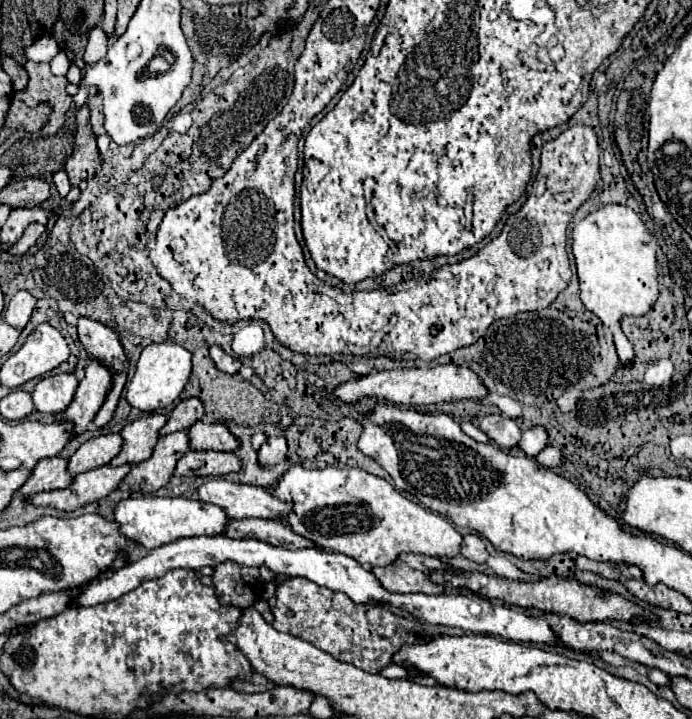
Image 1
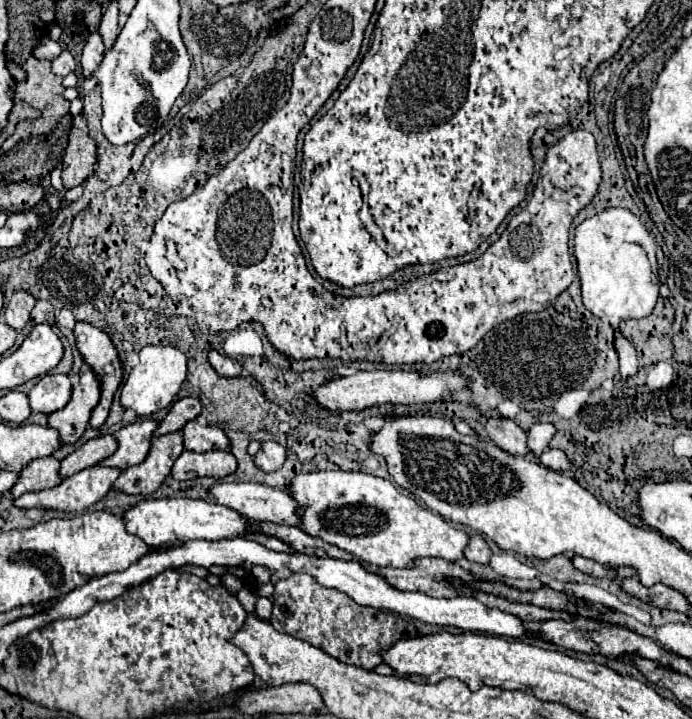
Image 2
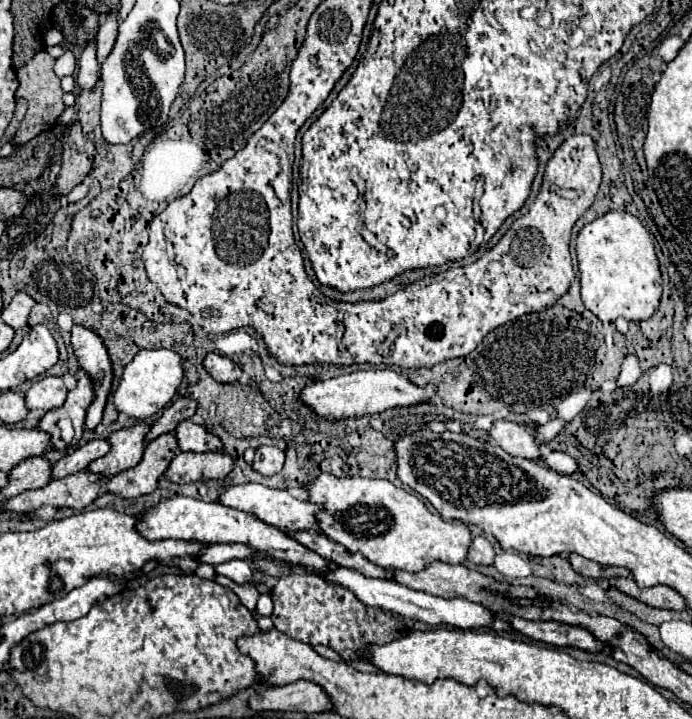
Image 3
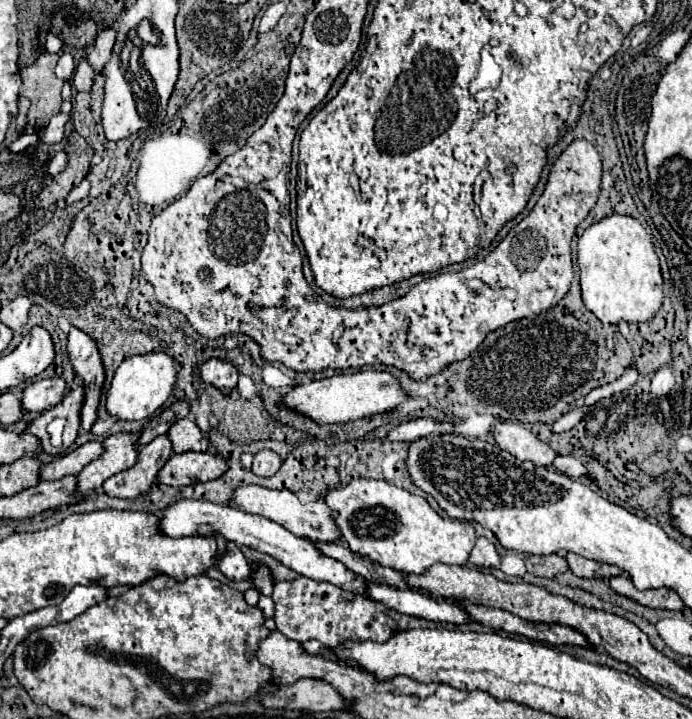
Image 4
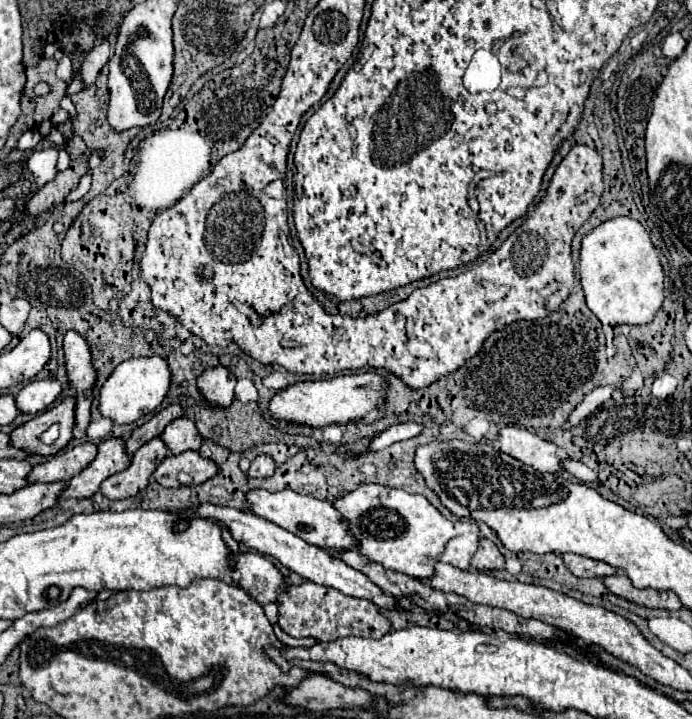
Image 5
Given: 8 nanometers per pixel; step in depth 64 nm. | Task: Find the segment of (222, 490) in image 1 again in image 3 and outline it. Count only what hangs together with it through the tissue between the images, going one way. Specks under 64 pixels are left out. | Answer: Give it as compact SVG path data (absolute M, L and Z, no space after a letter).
M240 484L240 486L226 488L220 496L220 502L230 508L254 514L260 520L264 520L266 524L272 524L272 526L288 530L288 532L300 532L300 530L320 532L320 526L316 520L316 512L320 510L320 506L316 506L312 502L302 502L302 500L294 498L288 490L276 490L276 488L268 488L262 484Z

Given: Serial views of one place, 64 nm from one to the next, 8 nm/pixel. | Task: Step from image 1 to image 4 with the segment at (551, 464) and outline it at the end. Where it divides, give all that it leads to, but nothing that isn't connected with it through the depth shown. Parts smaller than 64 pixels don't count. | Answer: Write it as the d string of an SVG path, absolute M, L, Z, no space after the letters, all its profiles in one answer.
M556 456L554 460L554 468L566 476L572 476L572 478L584 478L588 476L588 470L584 468L584 464L572 456Z

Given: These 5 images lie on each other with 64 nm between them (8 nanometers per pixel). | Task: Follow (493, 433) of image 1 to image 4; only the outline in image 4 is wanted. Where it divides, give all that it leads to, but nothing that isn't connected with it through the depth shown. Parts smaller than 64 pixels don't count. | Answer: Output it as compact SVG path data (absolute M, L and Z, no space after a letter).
M498 422L494 440L498 448L510 452L518 460L530 460L536 468L552 466L552 460L558 456L548 444L538 440L536 434L514 422Z

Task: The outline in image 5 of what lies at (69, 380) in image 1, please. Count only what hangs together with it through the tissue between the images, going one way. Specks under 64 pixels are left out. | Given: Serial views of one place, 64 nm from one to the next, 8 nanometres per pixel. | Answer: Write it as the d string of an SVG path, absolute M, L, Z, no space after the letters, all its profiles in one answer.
M56 378L52 380L34 380L26 384L16 398L16 406L20 412L26 414L40 414L44 412L60 394L60 382Z

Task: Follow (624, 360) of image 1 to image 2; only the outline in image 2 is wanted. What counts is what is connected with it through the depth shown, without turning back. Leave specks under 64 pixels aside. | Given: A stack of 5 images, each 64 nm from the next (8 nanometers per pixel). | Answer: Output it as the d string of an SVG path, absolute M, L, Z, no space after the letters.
M608 208L584 220L576 228L574 256L578 260L582 302L594 316L598 316L602 322L610 322L616 330L620 378L628 380L638 374L638 356L634 346L630 346L630 342L618 332L618 322L624 318L646 318L656 306L660 292L656 242L630 210Z

